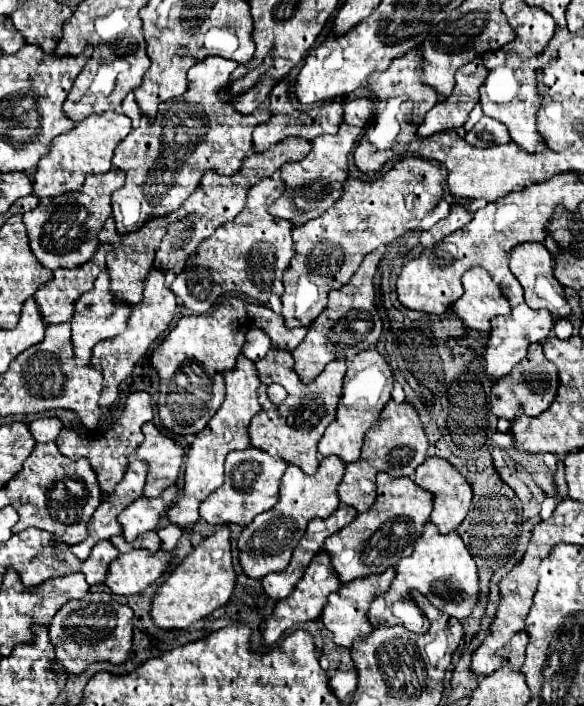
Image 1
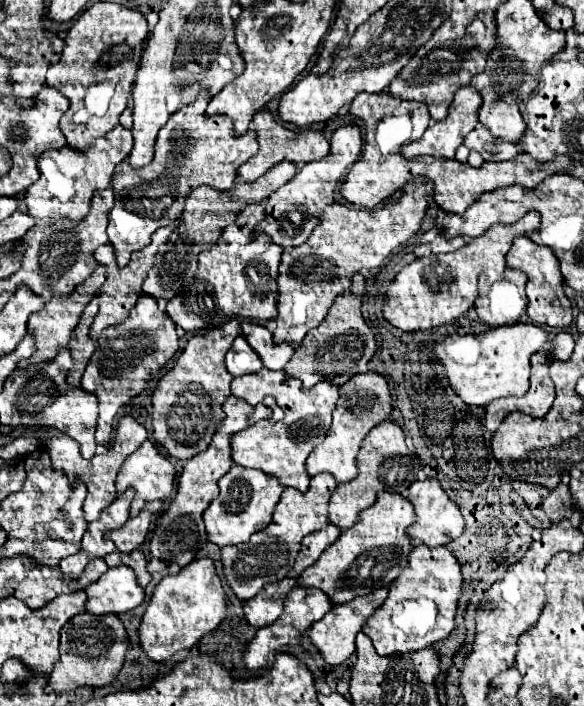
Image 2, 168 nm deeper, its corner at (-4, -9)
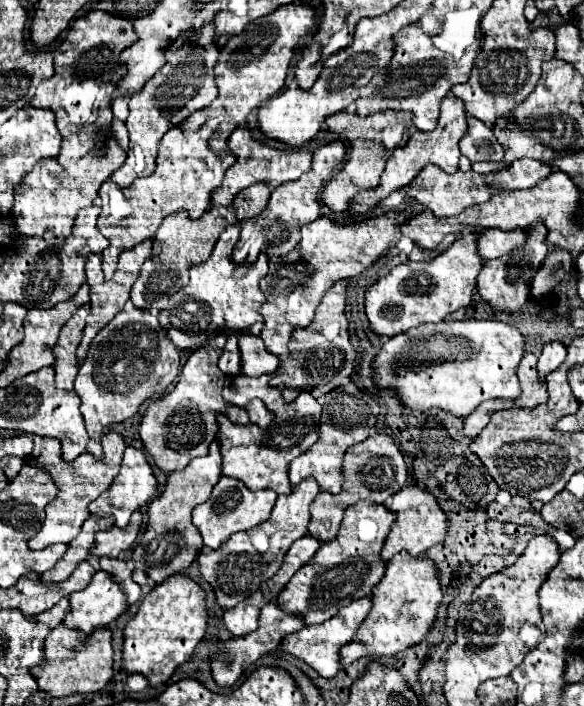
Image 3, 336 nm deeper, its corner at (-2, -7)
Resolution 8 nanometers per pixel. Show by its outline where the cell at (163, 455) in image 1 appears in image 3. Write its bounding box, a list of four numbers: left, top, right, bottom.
[89,446,159,528]

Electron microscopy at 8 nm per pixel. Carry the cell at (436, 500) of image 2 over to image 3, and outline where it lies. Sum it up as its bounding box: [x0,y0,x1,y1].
[381,484,449,560]

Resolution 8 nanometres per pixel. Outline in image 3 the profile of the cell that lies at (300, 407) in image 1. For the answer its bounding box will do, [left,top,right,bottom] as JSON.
[219,376,321,494]

